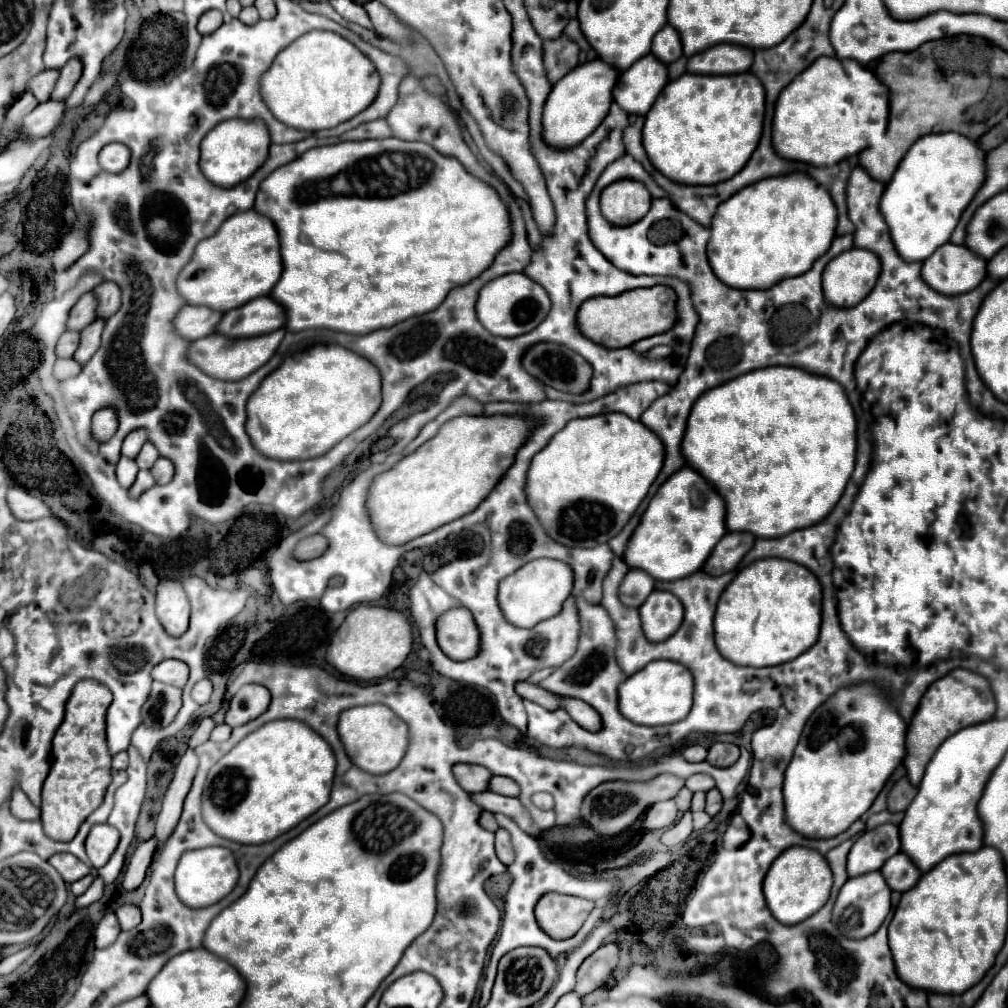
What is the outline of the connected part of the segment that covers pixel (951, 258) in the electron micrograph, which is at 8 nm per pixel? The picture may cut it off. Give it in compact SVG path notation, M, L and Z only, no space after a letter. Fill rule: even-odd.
M945 243L923 261L921 277L937 293L953 297L975 289L987 275L985 265L985 259L977 257L963 245Z

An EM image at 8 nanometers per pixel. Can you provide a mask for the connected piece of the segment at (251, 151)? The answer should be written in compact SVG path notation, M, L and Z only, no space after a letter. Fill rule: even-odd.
M227 119L213 127L201 141L201 157L199 167L201 173L217 187L229 189L237 183L251 177L267 159L269 149L269 133L263 121L243 121L243 119Z

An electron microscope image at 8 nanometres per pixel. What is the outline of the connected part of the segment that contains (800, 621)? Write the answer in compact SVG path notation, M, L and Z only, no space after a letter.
M759 559L743 567L725 587L715 613L715 645L725 659L741 667L773 667L787 663L807 651L819 635L821 585L809 569L785 559Z

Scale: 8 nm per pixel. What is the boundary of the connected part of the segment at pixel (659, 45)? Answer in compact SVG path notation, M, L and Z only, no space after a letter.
M665 25L665 27L653 37L651 53L653 53L663 65L669 65L669 63L677 61L677 59L683 55L683 53L681 53L679 33L677 33L671 25Z

